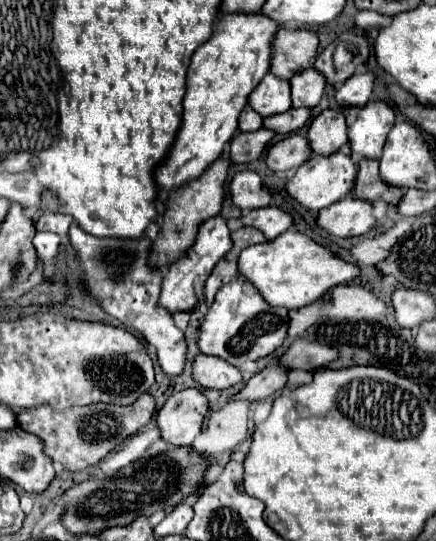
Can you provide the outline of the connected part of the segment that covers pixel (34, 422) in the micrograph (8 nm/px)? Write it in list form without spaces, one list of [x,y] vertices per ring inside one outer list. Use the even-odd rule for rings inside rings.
[[[140,397],[128,407],[98,403],[90,407],[72,407],[62,413],[52,411],[50,405],[42,405],[22,411],[16,417],[16,421],[24,431],[34,433],[44,441],[44,451],[46,455],[52,457],[52,461],[62,463],[70,471],[80,471],[90,465],[96,465],[104,455],[116,449],[118,443],[132,437],[140,427],[148,425],[152,415],[154,415],[154,399]]]

